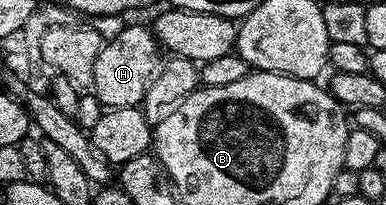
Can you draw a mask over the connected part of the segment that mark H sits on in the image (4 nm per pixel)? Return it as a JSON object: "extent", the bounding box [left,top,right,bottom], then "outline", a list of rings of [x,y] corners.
{"extent":[92,25,160,108],"outline":[[[123,25],[118,34],[103,45],[100,56],[96,56],[92,93],[106,108],[141,107],[142,98],[150,86],[150,79],[158,73],[160,65],[158,54],[160,55],[158,39],[154,37],[154,31],[149,25]]]}

